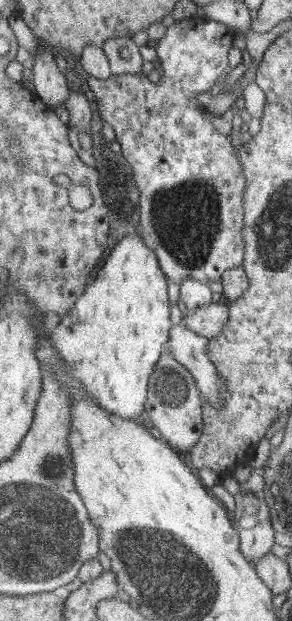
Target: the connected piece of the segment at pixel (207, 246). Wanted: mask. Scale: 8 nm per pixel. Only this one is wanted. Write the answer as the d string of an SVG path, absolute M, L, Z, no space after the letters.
M187 18L186 20L175 20L172 25L166 28L165 34L158 40L158 46L155 47L157 56L161 62L162 77L160 81L155 84L151 82L144 73L139 74L122 74L119 76L111 76L108 79L101 80L100 78L91 77L88 74L86 88L91 88L95 94L95 98L99 104L102 112L102 117L114 129L116 138L121 144L122 155L126 158L128 163L132 166L134 171L134 181L136 187L140 191L140 232L145 239L146 245L157 255L163 272L168 276L170 282L174 282L181 286L188 278L197 279L201 281L213 280L221 282L223 273L226 273L232 268L244 264L246 256L246 243L243 238L243 229L245 229L245 188L247 187L247 177L243 174L243 162L239 159L238 151L241 148L233 148L231 138L229 135L223 135L215 126L213 122L204 116L205 105L200 106L200 96L204 92L209 92L220 78L226 76L226 70L229 68L229 52L233 46L234 32L225 24L217 21L212 21L207 18Z

